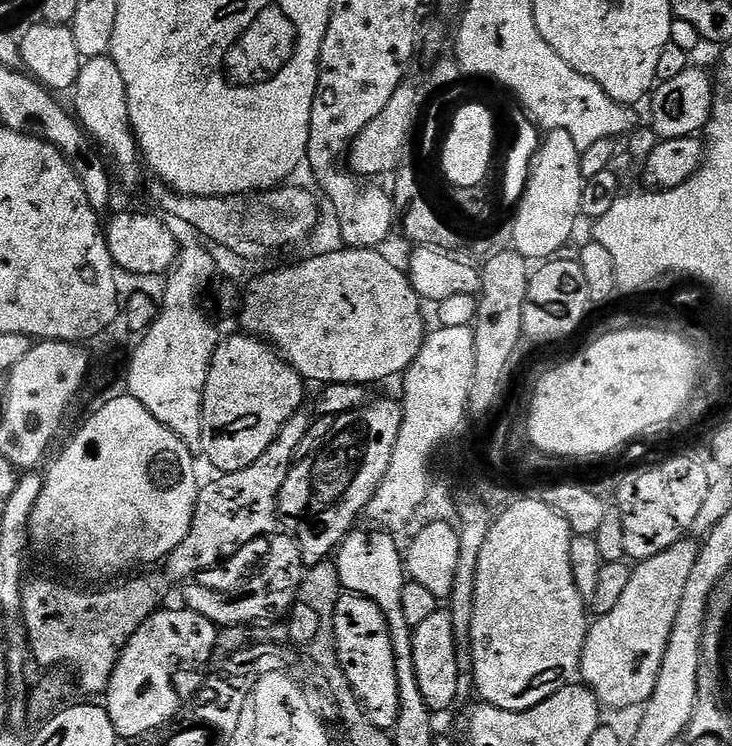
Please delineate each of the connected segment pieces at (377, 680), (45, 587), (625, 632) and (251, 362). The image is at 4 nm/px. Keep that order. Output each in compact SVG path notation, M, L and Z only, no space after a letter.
M341 595L334 610L334 634L340 665L364 708L366 718L379 728L395 729L400 713L398 674L394 670L394 650L382 610L364 596Z
M140 576L137 580L132 580L129 584L124 584L121 588L112 588L116 586L108 586L105 592L79 592L76 588L67 588L64 584L59 584L56 580L32 580L29 579L22 589L22 610L24 615L22 623L24 629L28 631L28 648L30 649L30 656L33 661L44 667L44 670L65 670L69 668L70 671L76 672L76 680L80 683L80 688L84 692L89 692L89 697L96 698L96 695L107 693L108 683L114 674L114 666L118 662L118 658L122 654L122 650L126 646L126 642L130 642L130 638L143 626L152 615L161 607L160 604L160 588L152 580L147 580L146 577Z
M685 538L662 550L662 554L639 561L632 568L630 582L614 610L591 621L578 676L605 709L639 709L654 694L666 642L670 642L670 630L674 630L686 581L699 553L700 544Z
M239 334L221 339L216 347L212 365L204 387L202 410L202 442L204 456L217 469L217 473L237 472L262 458L262 454L274 442L282 426L294 413L301 411L304 400L305 381L289 364L280 359L275 348L257 340L255 336Z

